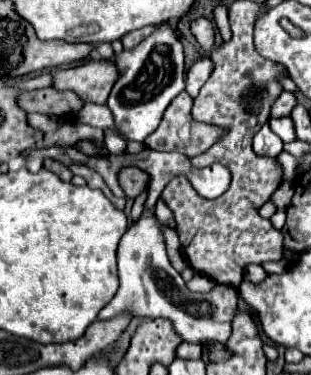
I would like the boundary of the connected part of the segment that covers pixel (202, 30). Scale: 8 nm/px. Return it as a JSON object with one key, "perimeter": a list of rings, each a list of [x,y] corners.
{"perimeter":[[[199,17],[199,19],[193,19],[193,23],[191,23],[191,31],[193,31],[193,35],[197,37],[197,41],[199,41],[199,45],[205,49],[205,51],[211,51],[211,47],[213,47],[213,21],[209,21],[207,17]]]}

